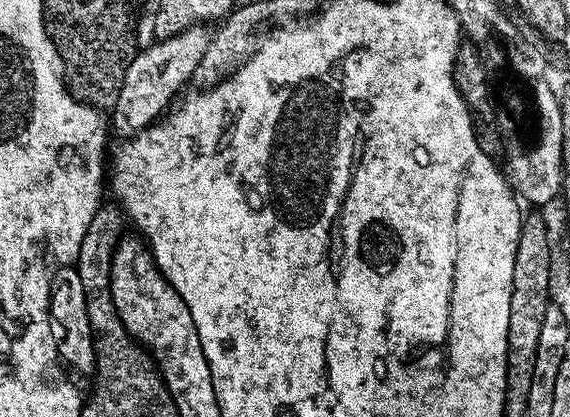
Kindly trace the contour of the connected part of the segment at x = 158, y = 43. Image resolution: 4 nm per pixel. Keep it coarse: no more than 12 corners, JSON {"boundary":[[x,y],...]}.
{"boundary":[[203,24],[137,52],[110,111],[135,135],[173,104],[213,34]]}

